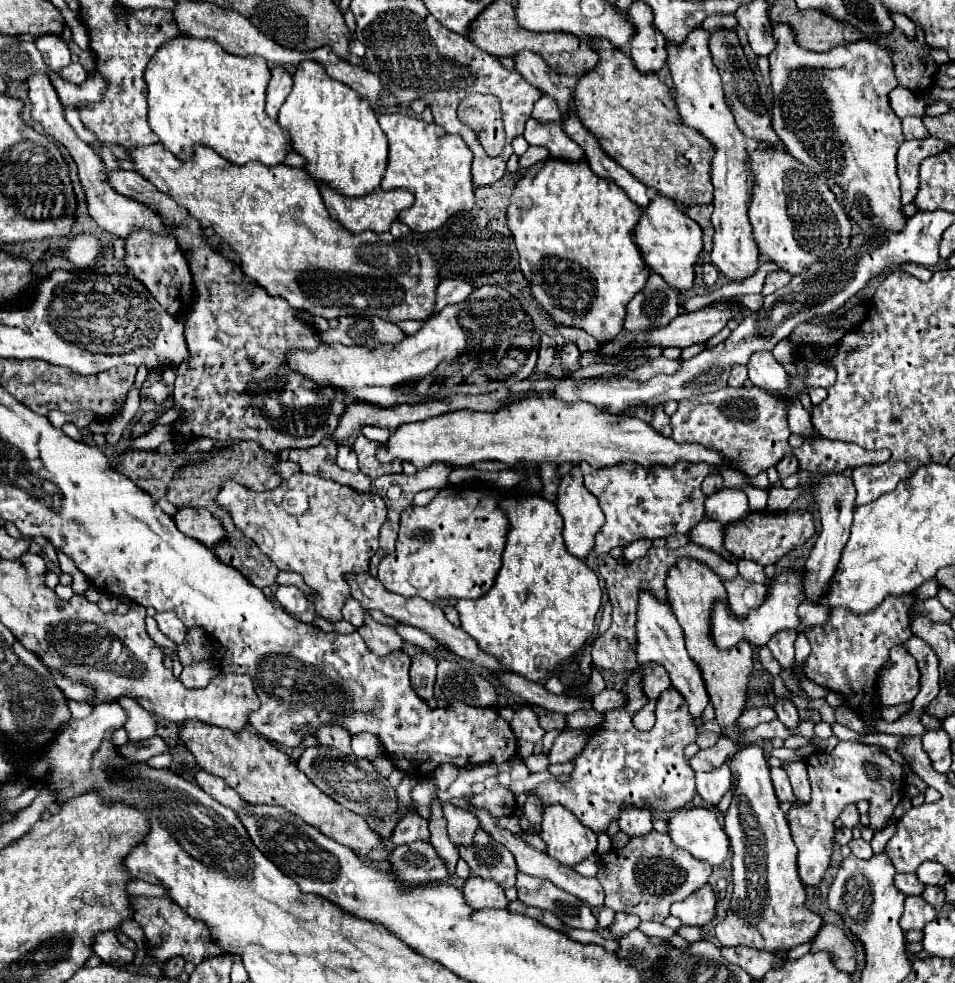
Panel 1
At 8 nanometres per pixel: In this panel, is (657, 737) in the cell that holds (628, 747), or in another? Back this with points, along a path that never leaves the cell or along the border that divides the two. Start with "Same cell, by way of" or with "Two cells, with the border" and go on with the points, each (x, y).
Same cell, by way of (631, 746), (646, 748)

